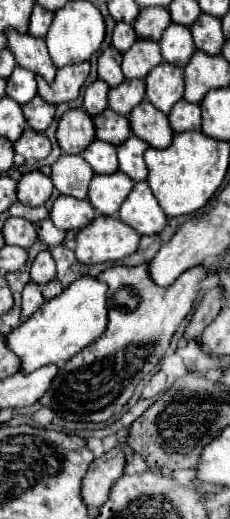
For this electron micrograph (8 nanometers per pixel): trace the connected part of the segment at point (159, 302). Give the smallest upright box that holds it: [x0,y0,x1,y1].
[42,266,208,422]

